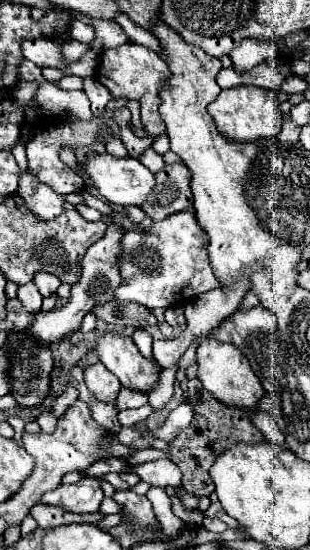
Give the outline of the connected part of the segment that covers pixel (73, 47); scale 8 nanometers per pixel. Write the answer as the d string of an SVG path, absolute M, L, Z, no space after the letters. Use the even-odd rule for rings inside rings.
M71 39L62 44L62 53L64 54L64 58L66 58L66 62L71 64L83 56L89 48L89 44L84 44Z

